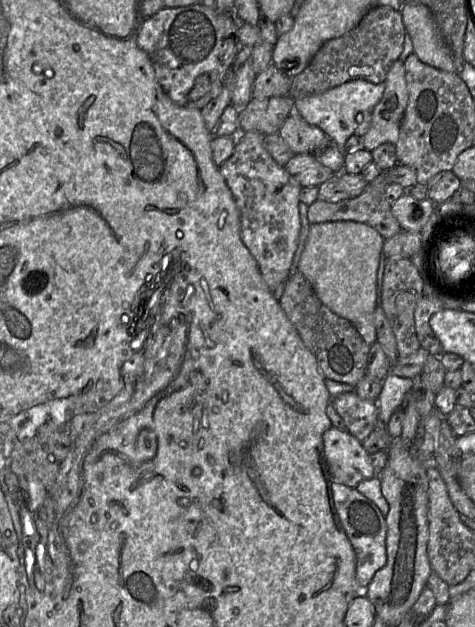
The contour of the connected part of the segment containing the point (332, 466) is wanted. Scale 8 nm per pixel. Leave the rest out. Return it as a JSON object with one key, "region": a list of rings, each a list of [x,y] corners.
{"region":[[[331,426],[323,434],[323,450],[332,482],[355,488],[361,481],[377,475],[371,464],[369,454],[362,446],[362,442],[347,430],[340,430]]]}

